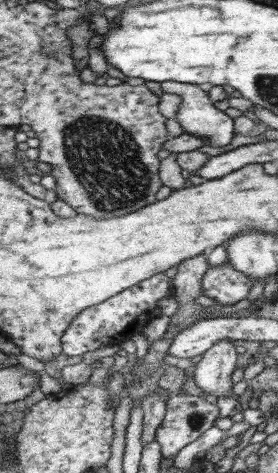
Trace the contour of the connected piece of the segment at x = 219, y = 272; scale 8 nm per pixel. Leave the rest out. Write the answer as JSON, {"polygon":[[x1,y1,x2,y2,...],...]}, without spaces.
{"polygon":[[232,262,212,267,204,277,204,296,209,296,223,304,232,306,244,300,252,288,252,279,244,271,232,266]]}

